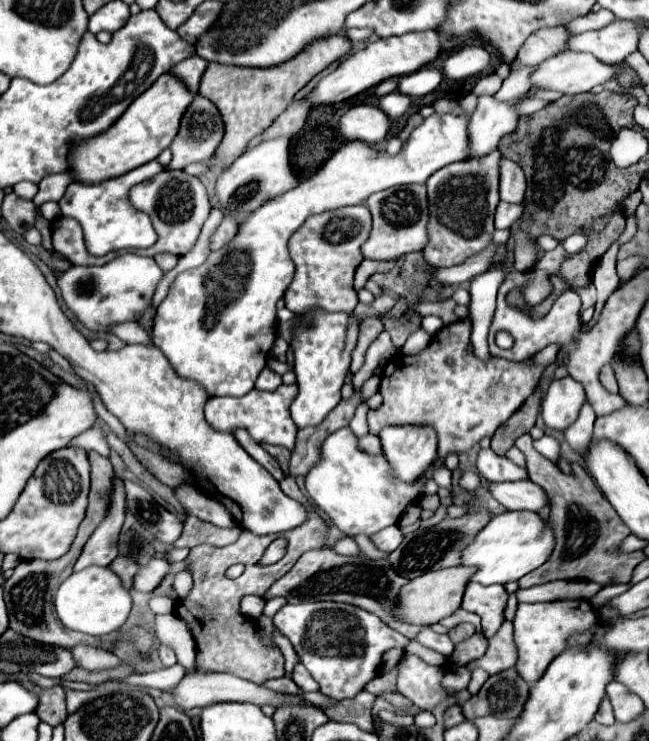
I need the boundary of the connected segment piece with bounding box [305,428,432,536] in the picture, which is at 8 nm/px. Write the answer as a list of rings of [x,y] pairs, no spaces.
[[[350,428],[330,434],[322,444],[320,462],[305,477],[305,487],[318,508],[322,508],[332,522],[346,536],[372,536],[386,526],[398,522],[406,504],[412,502],[422,484],[432,476],[432,468],[416,484],[396,482],[382,456],[368,456],[356,448],[356,436]]]

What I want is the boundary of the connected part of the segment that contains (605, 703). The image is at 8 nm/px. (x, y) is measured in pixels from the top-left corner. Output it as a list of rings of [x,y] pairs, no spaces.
[[[604,696],[604,700],[600,702],[600,708],[598,708],[598,712],[596,712],[594,720],[596,720],[596,722],[600,722],[600,724],[612,724],[612,722],[614,722],[612,706],[610,706],[610,700],[608,700],[606,696]]]

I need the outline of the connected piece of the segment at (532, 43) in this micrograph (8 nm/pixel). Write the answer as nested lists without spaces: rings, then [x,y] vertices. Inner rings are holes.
[[[564,26],[536,30],[526,38],[522,48],[518,50],[516,62],[522,66],[538,66],[540,62],[544,62],[544,58],[550,58],[552,54],[562,52],[568,36],[570,34],[568,30],[564,30]]]

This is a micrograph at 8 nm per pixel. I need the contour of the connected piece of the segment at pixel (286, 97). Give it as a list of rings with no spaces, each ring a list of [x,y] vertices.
[[[340,32],[332,38],[314,42],[312,46],[308,46],[308,50],[304,50],[304,54],[292,58],[292,62],[284,62],[272,68],[236,68],[210,62],[200,80],[200,94],[208,96],[214,102],[224,120],[224,138],[210,160],[218,168],[228,168],[246,150],[248,142],[254,136],[262,134],[288,108],[298,90],[302,90],[318,72],[342,58],[348,50],[350,44]]]

